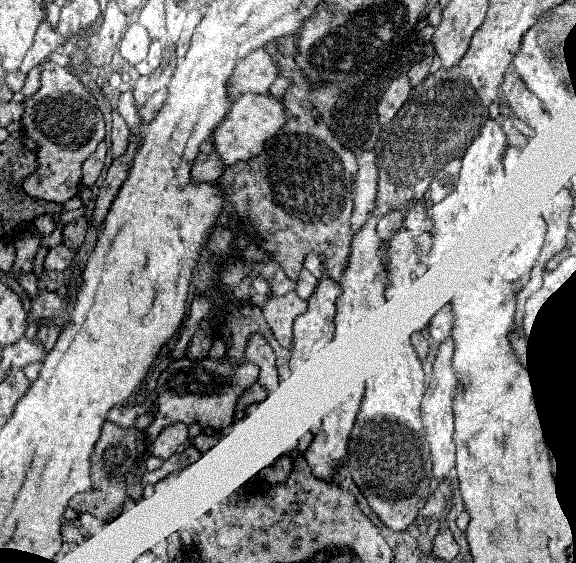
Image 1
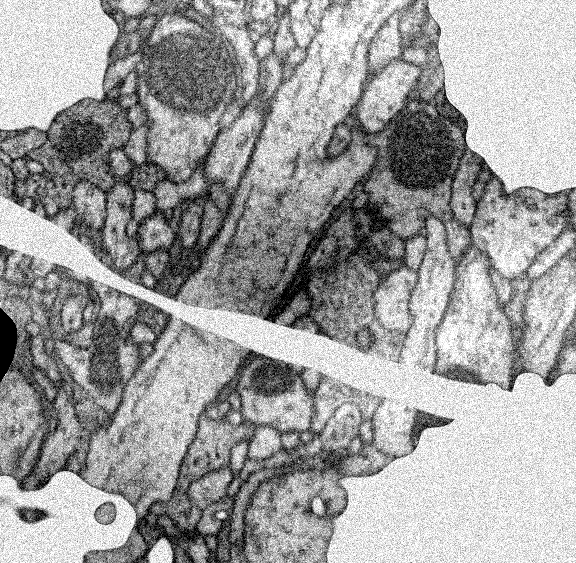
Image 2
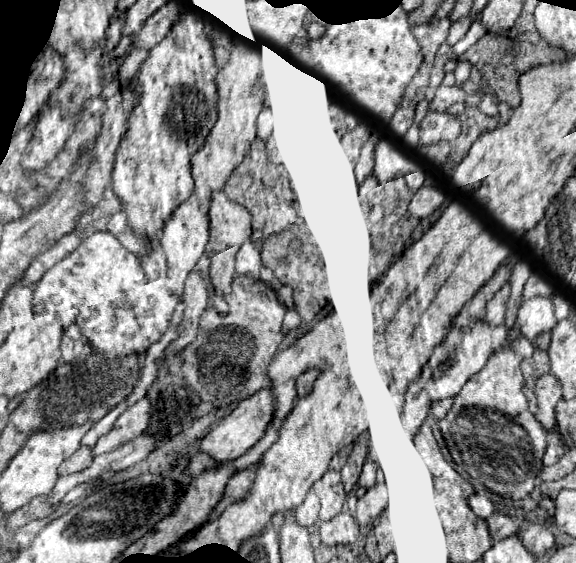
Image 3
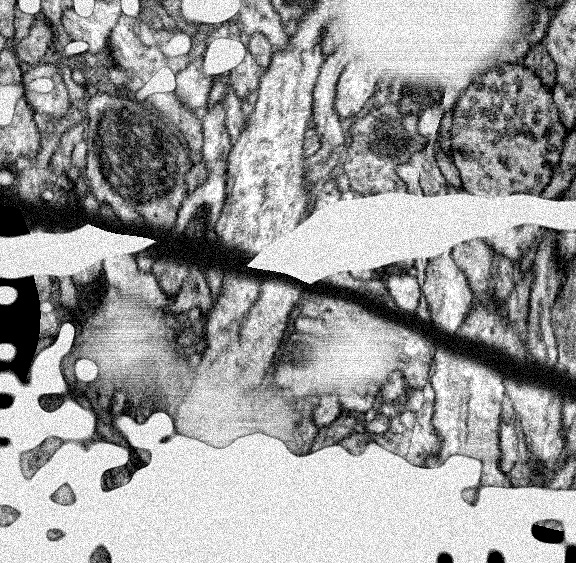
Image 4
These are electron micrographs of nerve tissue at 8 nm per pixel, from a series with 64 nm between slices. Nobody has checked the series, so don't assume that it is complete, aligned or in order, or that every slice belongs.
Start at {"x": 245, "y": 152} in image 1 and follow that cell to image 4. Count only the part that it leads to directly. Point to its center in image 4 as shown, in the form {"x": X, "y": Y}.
{"x": 359, "y": 81}

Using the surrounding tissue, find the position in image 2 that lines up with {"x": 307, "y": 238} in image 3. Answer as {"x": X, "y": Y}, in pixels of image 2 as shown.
{"x": 355, "y": 287}

